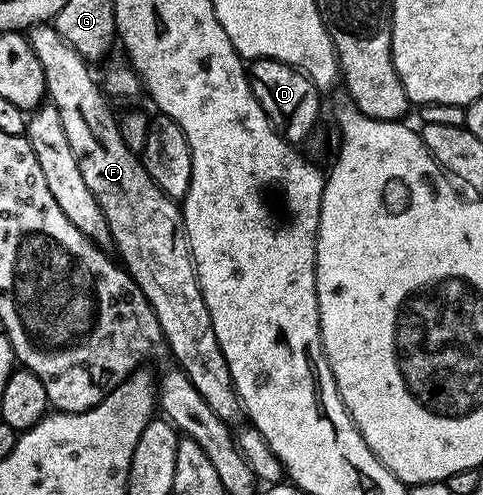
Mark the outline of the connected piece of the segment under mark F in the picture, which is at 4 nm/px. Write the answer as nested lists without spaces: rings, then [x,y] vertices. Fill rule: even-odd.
[[[35,25],[27,33],[31,47],[35,51],[35,59],[43,67],[43,79],[48,100],[59,111],[59,119],[63,119],[63,135],[67,135],[67,143],[71,143],[71,151],[75,151],[75,163],[79,163],[79,171],[87,187],[91,187],[91,195],[99,203],[103,215],[107,219],[107,227],[113,236],[112,246],[117,249],[116,256],[125,272],[131,275],[133,282],[143,291],[147,303],[153,305],[155,315],[159,319],[159,327],[164,344],[169,344],[176,364],[182,373],[186,373],[199,395],[207,399],[207,407],[219,415],[227,423],[233,423],[243,410],[237,392],[233,390],[231,371],[227,367],[227,359],[223,359],[223,351],[219,347],[219,339],[215,339],[215,331],[211,327],[211,315],[207,311],[207,303],[203,303],[201,288],[197,282],[197,268],[193,265],[193,256],[189,253],[189,240],[185,237],[185,219],[183,209],[174,198],[168,197],[151,179],[140,156],[132,153],[120,134],[118,118],[113,117],[109,110],[110,98],[103,92],[102,86],[93,78],[90,62],[81,58],[79,51],[67,43],[52,25]]]

